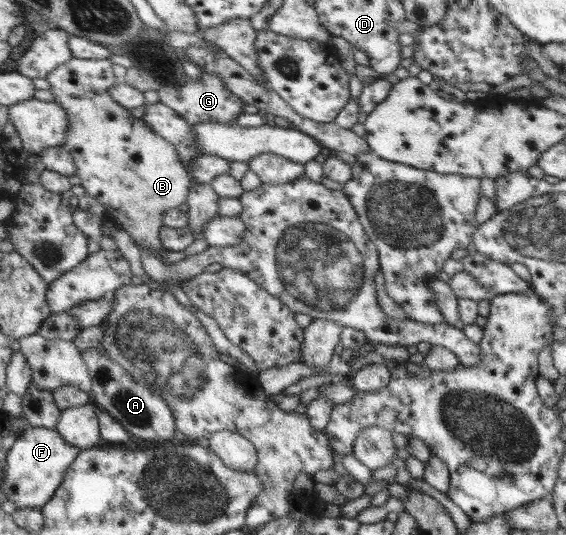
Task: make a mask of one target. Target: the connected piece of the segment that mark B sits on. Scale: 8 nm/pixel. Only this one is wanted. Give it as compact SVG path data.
M73 57L71 62L57 68L47 79L51 83L50 91L55 95L55 102L65 106L70 113L72 126L67 143L63 146L76 159L76 175L82 180L82 185L104 205L105 213L128 231L142 251L151 250L155 256L161 256L161 252L167 249L162 235L166 226L165 214L188 203L195 182L177 146L159 135L143 117L134 117L131 109L121 105L112 96L112 87L121 81L115 75L113 61Z

